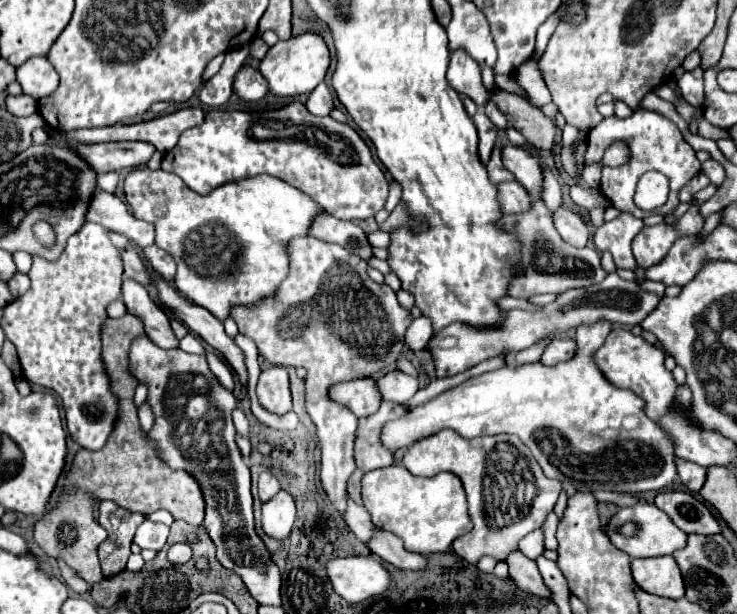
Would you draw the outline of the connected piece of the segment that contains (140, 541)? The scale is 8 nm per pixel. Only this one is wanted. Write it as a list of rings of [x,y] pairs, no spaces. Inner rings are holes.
[[[145,518],[145,522],[137,528],[133,542],[141,548],[149,548],[149,550],[159,552],[165,546],[167,536],[169,536],[169,528],[165,524],[155,524]]]

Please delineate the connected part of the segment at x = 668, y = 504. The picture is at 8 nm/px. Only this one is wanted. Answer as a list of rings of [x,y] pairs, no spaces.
[[[659,492],[655,506],[671,516],[673,524],[683,532],[691,534],[717,534],[721,532],[719,522],[713,518],[709,508],[693,498],[689,492]]]

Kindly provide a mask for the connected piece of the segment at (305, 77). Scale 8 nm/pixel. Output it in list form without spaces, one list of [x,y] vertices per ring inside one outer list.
[[[311,32],[293,36],[289,40],[279,40],[273,48],[269,48],[269,52],[259,64],[259,72],[267,80],[269,92],[275,96],[289,96],[289,98],[313,92],[317,84],[323,82],[327,68],[329,68],[329,50],[323,38]]]

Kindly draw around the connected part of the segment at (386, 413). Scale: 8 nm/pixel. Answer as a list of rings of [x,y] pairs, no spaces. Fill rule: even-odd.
[[[383,402],[379,412],[367,418],[359,418],[357,438],[355,438],[355,462],[357,468],[353,476],[349,478],[347,492],[349,498],[353,498],[355,504],[361,504],[361,478],[377,468],[385,468],[393,462],[393,454],[385,452],[385,448],[379,442],[379,432],[385,422],[401,418],[405,414],[405,408],[401,404]]]

